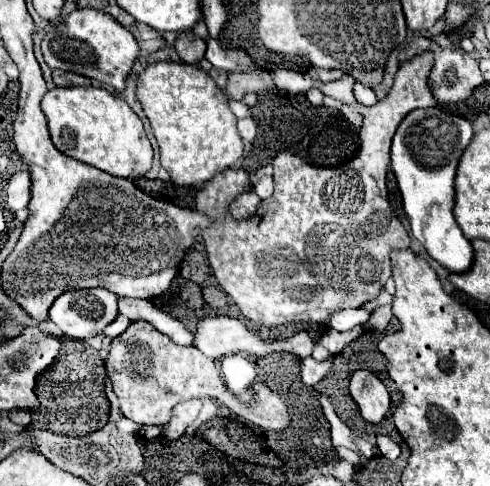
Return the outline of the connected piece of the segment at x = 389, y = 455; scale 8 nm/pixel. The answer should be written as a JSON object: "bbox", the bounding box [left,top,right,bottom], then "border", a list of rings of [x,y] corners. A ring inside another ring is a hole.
{"bbox":[377,436,399,460],"border":[[[377,436],[377,448],[387,460],[397,460],[399,456],[399,444],[395,444],[389,436]]]}

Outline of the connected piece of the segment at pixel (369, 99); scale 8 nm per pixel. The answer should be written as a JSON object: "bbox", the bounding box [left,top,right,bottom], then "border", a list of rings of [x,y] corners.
{"bbox":[353,82,375,104],"border":[[[359,82],[353,84],[353,94],[355,94],[357,102],[361,102],[361,104],[375,104],[373,90],[367,88],[367,86],[363,86],[363,84],[359,84]]]}

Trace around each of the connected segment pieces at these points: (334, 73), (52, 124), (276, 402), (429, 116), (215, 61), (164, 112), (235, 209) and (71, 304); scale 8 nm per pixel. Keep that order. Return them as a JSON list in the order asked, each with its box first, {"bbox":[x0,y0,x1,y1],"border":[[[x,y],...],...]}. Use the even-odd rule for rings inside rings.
[{"bbox":[311,68,347,84],"border":[[[313,68],[311,70],[311,76],[315,80],[319,80],[319,82],[323,82],[323,84],[333,82],[333,80],[341,80],[345,74],[347,72],[343,72],[343,70],[321,70],[321,68]]]},{"bbox":[41,86,153,180],"border":[[[93,86],[53,88],[43,96],[41,108],[47,116],[51,142],[65,156],[129,180],[137,180],[149,172],[153,160],[151,142],[139,116],[119,96]]]},{"bbox":[107,320,291,430],"border":[[[139,320],[133,322],[127,332],[117,336],[111,346],[111,354],[107,358],[107,372],[109,380],[113,384],[113,392],[119,398],[121,412],[129,420],[145,426],[145,424],[157,424],[165,426],[171,420],[171,410],[189,398],[217,398],[225,402],[227,408],[233,410],[233,414],[249,420],[251,424],[261,426],[263,430],[285,430],[291,422],[287,404],[265,388],[265,400],[261,408],[245,406],[241,400],[237,400],[225,386],[219,366],[213,358],[203,356],[195,346],[179,346],[169,336],[157,332],[151,324]]]},{"bbox":[391,108,473,274],"border":[[[425,108],[413,110],[403,118],[391,146],[391,168],[397,178],[397,186],[403,198],[403,210],[409,218],[413,236],[447,272],[465,274],[473,264],[473,246],[463,236],[451,210],[457,162],[471,142],[473,128],[465,118],[441,112],[441,108]]]},{"bbox":[205,38,255,72],"border":[[[209,38],[209,40],[207,40],[205,58],[207,58],[215,68],[225,70],[225,72],[233,72],[233,70],[245,72],[245,70],[253,70],[253,68],[255,68],[253,60],[251,60],[245,52],[225,52],[215,38]]]},{"bbox":[135,64,243,184],"border":[[[149,64],[137,76],[135,96],[161,148],[161,166],[175,184],[207,182],[241,158],[243,142],[235,126],[237,118],[229,110],[223,90],[197,64]]]},{"bbox":[229,190,259,220],"border":[[[247,190],[247,192],[243,192],[241,196],[237,196],[235,202],[231,202],[229,212],[231,212],[233,218],[237,218],[237,220],[245,220],[245,218],[249,218],[249,216],[255,214],[257,202],[259,202],[257,194],[255,194],[253,190]]]},{"bbox":[49,288,117,340],"border":[[[89,288],[89,290],[71,290],[61,294],[51,310],[49,318],[61,328],[61,332],[69,338],[85,340],[103,334],[105,326],[109,326],[117,318],[117,296],[105,288]]]}]

